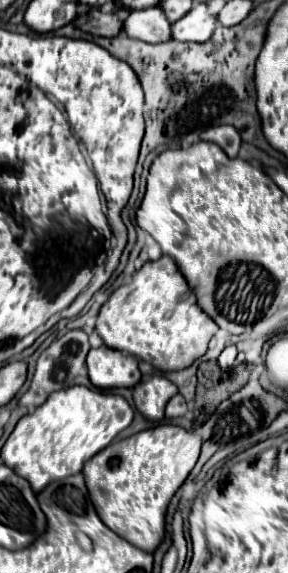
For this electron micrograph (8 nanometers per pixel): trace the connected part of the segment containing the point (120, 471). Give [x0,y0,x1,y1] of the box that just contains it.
[84,424,200,552]

